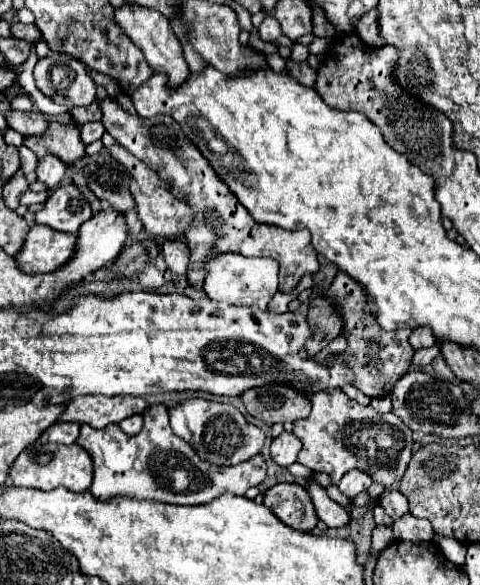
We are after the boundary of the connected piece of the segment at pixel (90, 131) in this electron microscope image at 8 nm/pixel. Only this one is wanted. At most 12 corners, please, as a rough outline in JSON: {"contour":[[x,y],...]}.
{"contour":[[102,122],[82,124],[84,144],[102,138],[104,124]]}

